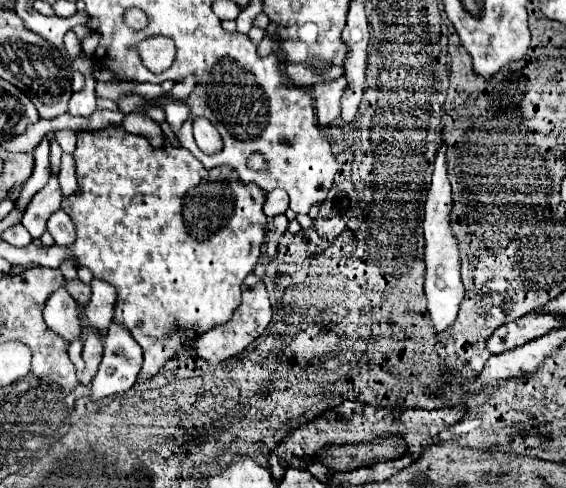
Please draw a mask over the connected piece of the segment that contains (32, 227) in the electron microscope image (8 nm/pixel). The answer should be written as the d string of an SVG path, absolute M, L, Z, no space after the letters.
M52 176L50 182L32 198L30 206L22 216L22 224L32 238L40 238L44 234L48 218L60 208L60 202L62 202L60 184L58 184L58 178Z

